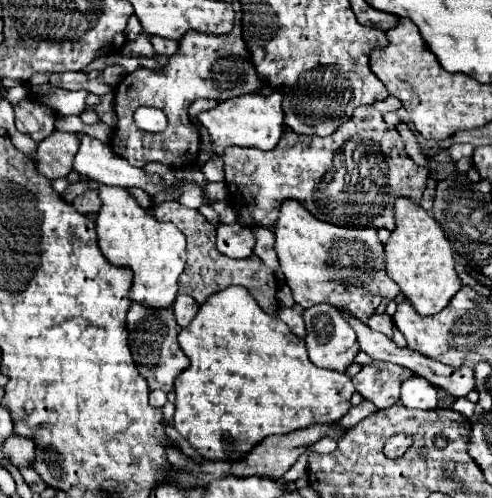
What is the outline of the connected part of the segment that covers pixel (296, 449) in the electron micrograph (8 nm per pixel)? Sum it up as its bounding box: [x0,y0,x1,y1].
[248,425,346,479]

